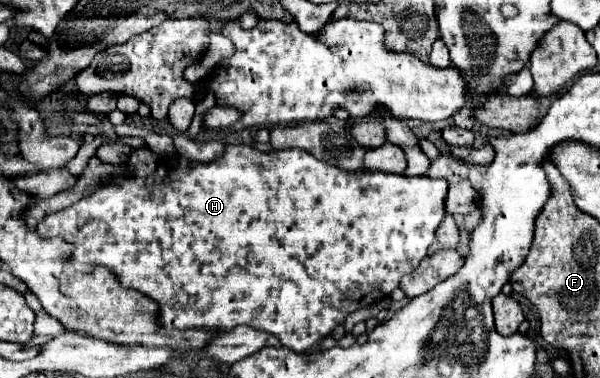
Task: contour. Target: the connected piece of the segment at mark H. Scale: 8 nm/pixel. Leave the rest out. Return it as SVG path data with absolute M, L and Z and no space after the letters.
M227 145L227 151L221 159L211 163L197 163L185 157L173 155L161 159L155 173L149 177L125 177L119 185L105 185L93 191L89 197L81 199L79 203L47 215L39 225L37 231L43 237L63 237L67 243L75 245L71 263L77 271L89 271L91 265L107 265L111 267L123 287L131 287L143 291L151 299L155 299L161 307L159 321L165 327L175 329L191 329L191 327L221 327L233 329L237 325L249 325L253 329L261 329L273 333L281 345L293 351L307 351L317 345L325 335L333 331L335 325L343 323L349 313L359 307L371 305L377 299L391 295L393 289L399 287L403 275L411 273L419 261L427 255L431 241L435 239L435 231L439 221L445 219L445 197L447 197L449 183L445 179L431 179L427 175L421 177L407 177L407 175L391 175L381 171L359 171L349 173L339 167L327 165L315 159L311 153L303 149L283 149L283 151L259 151L247 145Z

